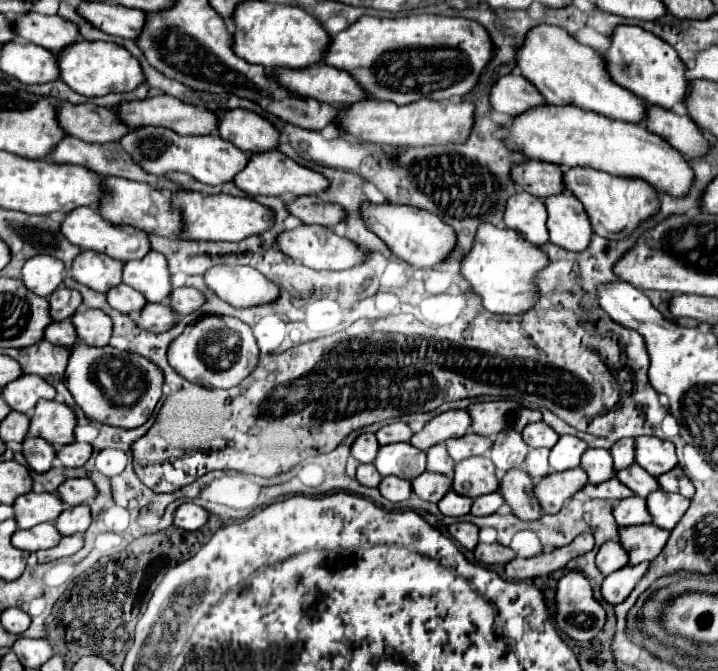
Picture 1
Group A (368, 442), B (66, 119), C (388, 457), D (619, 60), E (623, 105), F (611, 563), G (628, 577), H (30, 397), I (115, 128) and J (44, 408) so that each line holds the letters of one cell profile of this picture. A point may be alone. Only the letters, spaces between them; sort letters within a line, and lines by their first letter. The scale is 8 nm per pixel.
A
B I
C
D
E
F
G
H
J

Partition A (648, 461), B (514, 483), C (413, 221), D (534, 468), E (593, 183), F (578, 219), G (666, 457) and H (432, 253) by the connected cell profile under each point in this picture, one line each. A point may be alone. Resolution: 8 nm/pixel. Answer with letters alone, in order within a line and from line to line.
A G
B
C H
D
E
F

